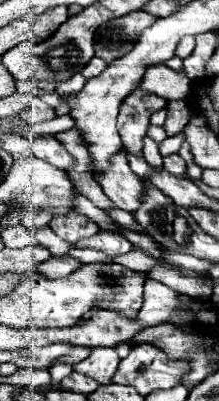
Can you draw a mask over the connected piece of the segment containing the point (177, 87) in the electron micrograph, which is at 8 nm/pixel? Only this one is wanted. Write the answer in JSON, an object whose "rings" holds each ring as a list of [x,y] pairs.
{"rings":[[[162,65],[148,67],[144,81],[140,83],[140,89],[156,93],[164,99],[186,99],[194,87],[194,81],[188,79],[184,73],[168,69]]]}

